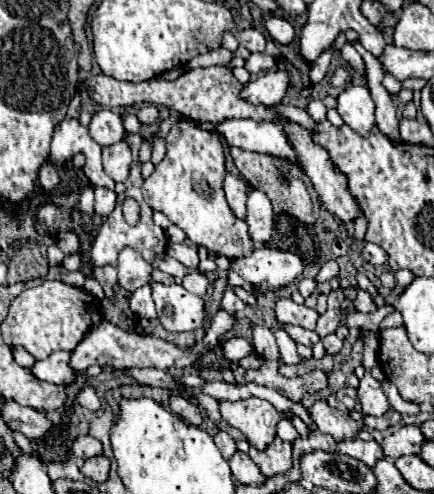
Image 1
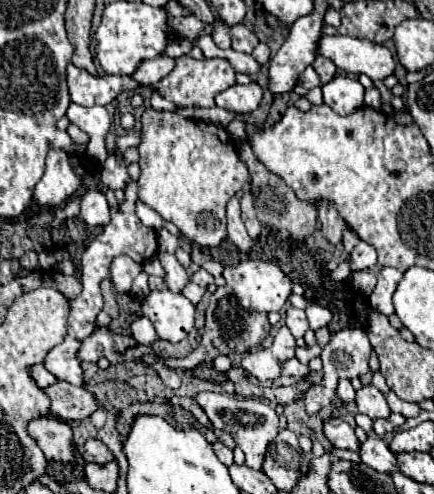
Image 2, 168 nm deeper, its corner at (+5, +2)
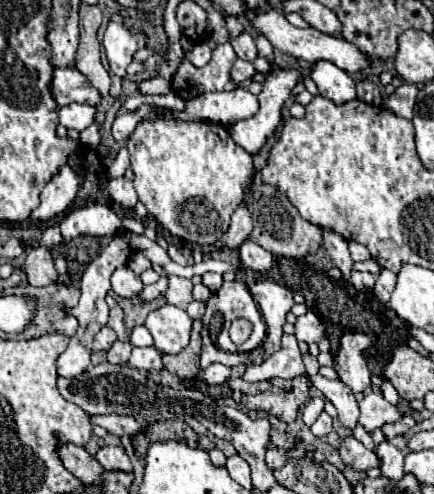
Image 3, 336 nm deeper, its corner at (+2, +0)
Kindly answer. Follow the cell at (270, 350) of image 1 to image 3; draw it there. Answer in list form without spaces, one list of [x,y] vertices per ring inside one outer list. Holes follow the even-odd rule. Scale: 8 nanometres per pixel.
[[[322,375],[308,377],[308,379],[336,407],[340,423],[346,429],[354,429],[356,423],[358,423],[358,403],[356,403],[352,391],[340,379],[338,381],[330,381],[330,379],[322,377]]]

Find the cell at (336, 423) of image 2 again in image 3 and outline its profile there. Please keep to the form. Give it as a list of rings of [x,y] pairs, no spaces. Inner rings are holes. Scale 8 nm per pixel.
[[[346,437],[346,439],[342,441],[340,457],[342,457],[344,465],[352,467],[354,471],[368,471],[368,469],[380,465],[380,459],[376,457],[376,453],[370,451],[370,449],[366,449],[366,447],[364,447],[358,439],[354,439],[354,437]]]

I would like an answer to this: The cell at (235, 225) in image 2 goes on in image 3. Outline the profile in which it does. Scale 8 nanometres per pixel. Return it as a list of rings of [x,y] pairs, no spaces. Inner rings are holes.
[[[244,241],[240,247],[240,261],[242,265],[246,265],[252,271],[260,271],[266,273],[274,267],[274,255],[270,255],[266,249],[262,249],[258,243],[252,241]]]

